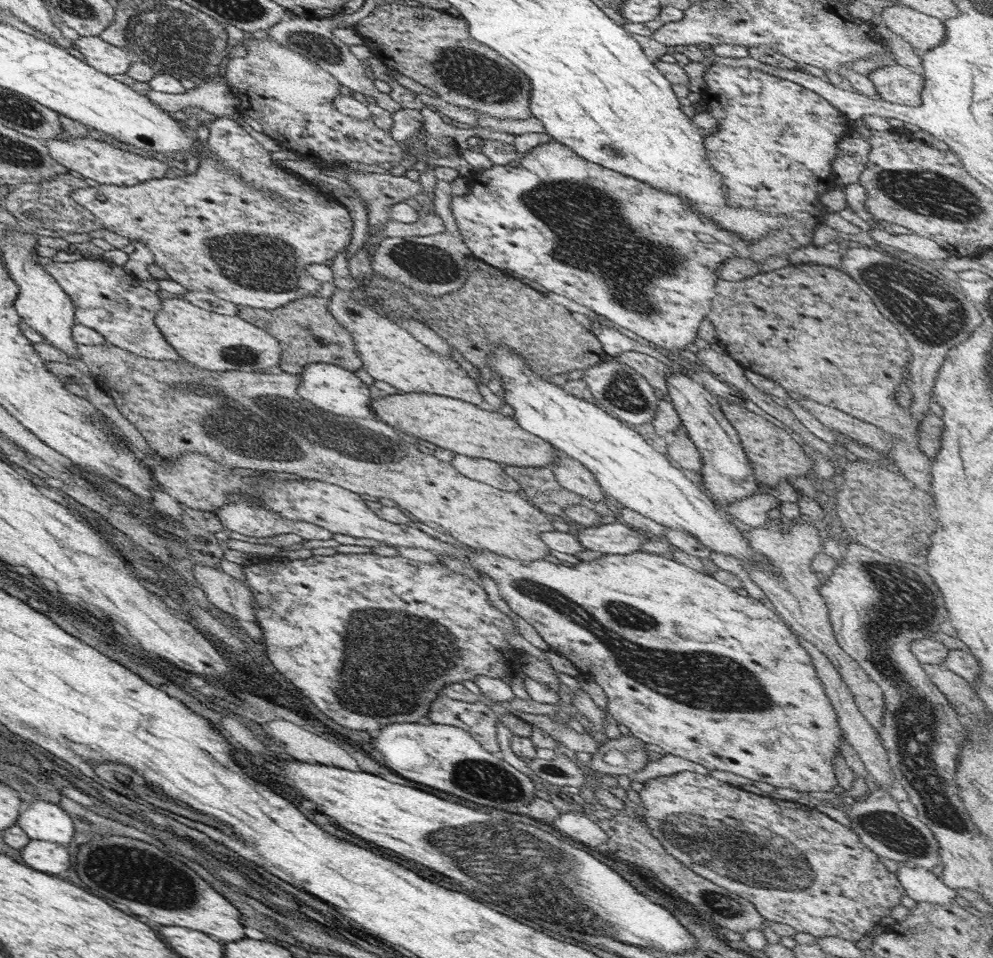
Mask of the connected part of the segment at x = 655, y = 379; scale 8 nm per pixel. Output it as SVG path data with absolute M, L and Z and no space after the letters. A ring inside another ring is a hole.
M630 351L624 352L618 357L608 356L606 362L609 362L609 360L617 360L617 362L636 370L636 373L644 376L644 379L648 380L648 383L653 386L655 393L660 397L666 397L666 377L668 377L670 370L656 358L642 354L642 352Z

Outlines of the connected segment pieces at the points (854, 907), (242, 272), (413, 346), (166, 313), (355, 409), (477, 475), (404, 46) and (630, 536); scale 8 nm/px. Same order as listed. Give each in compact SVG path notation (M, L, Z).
M678 772L646 780L638 787L646 808L646 826L665 850L705 880L722 886L757 907L767 921L782 922L797 932L816 938L838 936L850 942L862 940L882 917L902 902L906 889L854 830L810 806L779 795L761 796L730 785L711 775Z
M218 117L213 124L210 124L210 134L208 137L208 155L202 157L202 160L199 162L200 166L196 173L193 175L185 175L184 177L176 177L176 176L166 176L164 178L152 178L152 180L146 180L144 182L138 182L138 184L134 184L134 186L114 186L114 184L100 184L95 187L88 187L85 189L78 189L75 190L72 193L72 198L80 204L80 206L83 206L84 208L87 208L90 210L90 212L95 216L98 217L100 221L102 221L102 224L105 226L106 229L111 230L111 232L116 232L116 234L120 234L120 236L129 238L134 243L136 240L138 240L138 244L144 245L144 247L148 248L150 252L152 252L152 255L154 255L154 264L157 264L162 268L162 270L165 270L168 274L168 278L175 280L178 282L178 284L181 284L184 286L184 288L187 288L188 291L190 290L200 290L200 292L212 292L218 298L222 298L222 300L228 300L228 302L232 302L232 304L236 305L244 305L244 306L252 306L252 307L272 307L272 308L278 308L279 306L284 306L285 304L288 304L289 302L292 302L294 300L298 300L298 298L304 298L307 299L309 297L313 297L317 295L317 292L321 286L321 282L310 276L308 274L308 271L306 270L306 266L308 264L322 264L323 262L326 262L326 260L334 260L336 255L338 254L338 251L341 248L345 248L350 242L350 237L352 236L352 226L354 224L352 223L352 218L350 217L350 212L339 203L336 198L331 196L326 191L321 191L317 189L312 189L312 185L310 185L308 179L303 179L298 174L293 174L292 172L287 172L285 168L283 168L278 162L272 159L270 157L270 151L264 149L256 139L254 139L240 124L237 120L234 120L232 118L228 117Z
M336 290L329 298L330 314L340 322L341 326L353 337L353 344L357 351L357 356L362 362L363 369L375 380L380 380L390 384L400 393L425 393L434 394L442 397L464 401L473 405L480 405L484 402L482 394L478 389L477 382L472 379L469 374L452 360L437 354L422 346L422 342L418 342L410 332L391 321L388 317L384 317L372 308L362 304L362 302L352 298L347 291Z
M168 298L162 300L155 324L181 360L200 369L275 371L281 362L282 351L278 340L238 315L223 315L202 309L184 299Z
M310 364L303 368L300 374L302 382L299 384L297 394L303 399L312 402L318 408L322 408L332 414L338 414L343 418L372 418L377 419L370 402L370 390L367 385L358 377L356 373L350 372L342 367L332 364Z
M454 454L454 457L451 464L460 474L468 478L486 483L506 492L516 493L521 489L520 483L508 475L503 470L504 466L498 462L460 454Z
M379 4L371 12L372 18L378 18L378 8L386 14L382 22L364 22L354 28L388 68L420 82L454 106L484 112L500 120L532 117L529 78L498 51L478 42L469 33L464 19L439 10L398 4Z
M624 522L599 524L598 526L584 527L576 533L580 544L586 550L594 550L605 554L632 554L640 550L640 546L653 539L650 535L632 530Z

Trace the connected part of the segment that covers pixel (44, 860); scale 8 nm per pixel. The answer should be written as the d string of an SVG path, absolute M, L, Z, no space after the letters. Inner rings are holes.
M30 838L20 853L24 864L46 874L62 874L72 864L68 849L56 842Z

